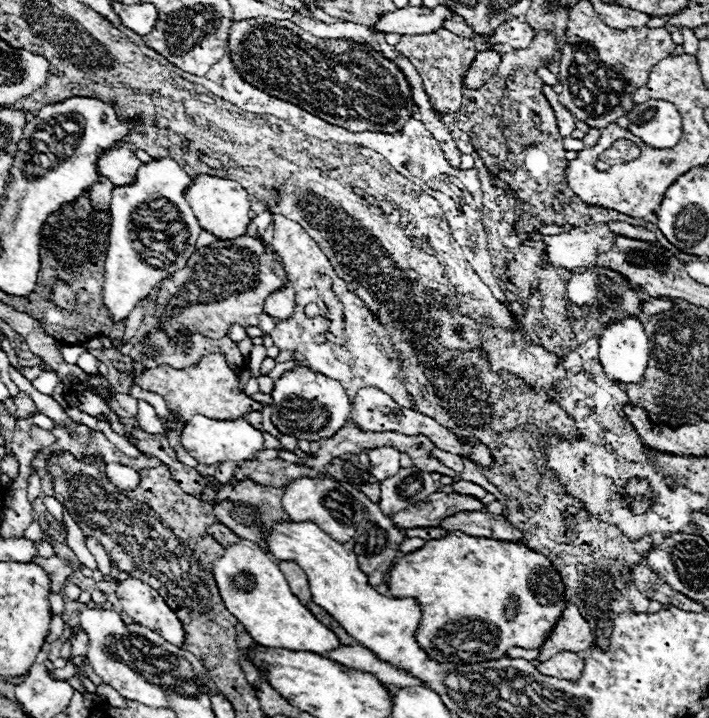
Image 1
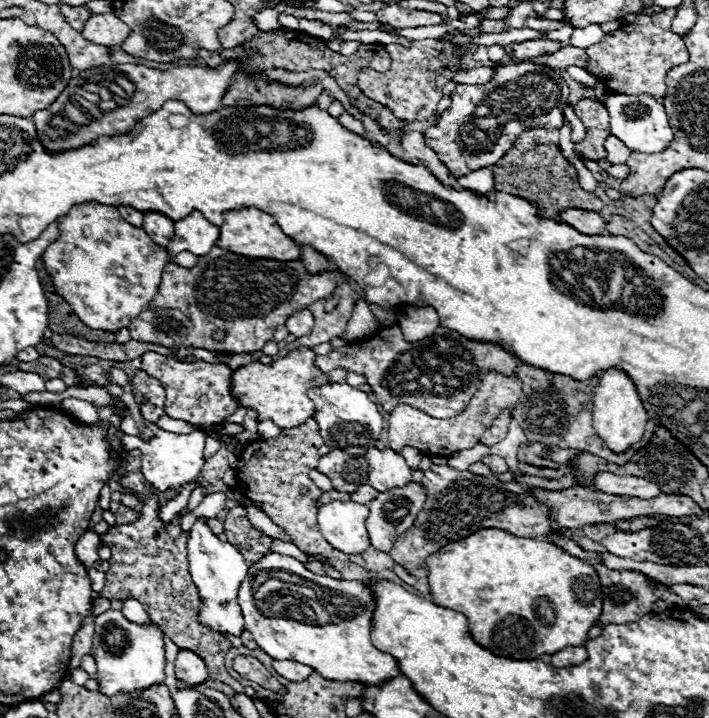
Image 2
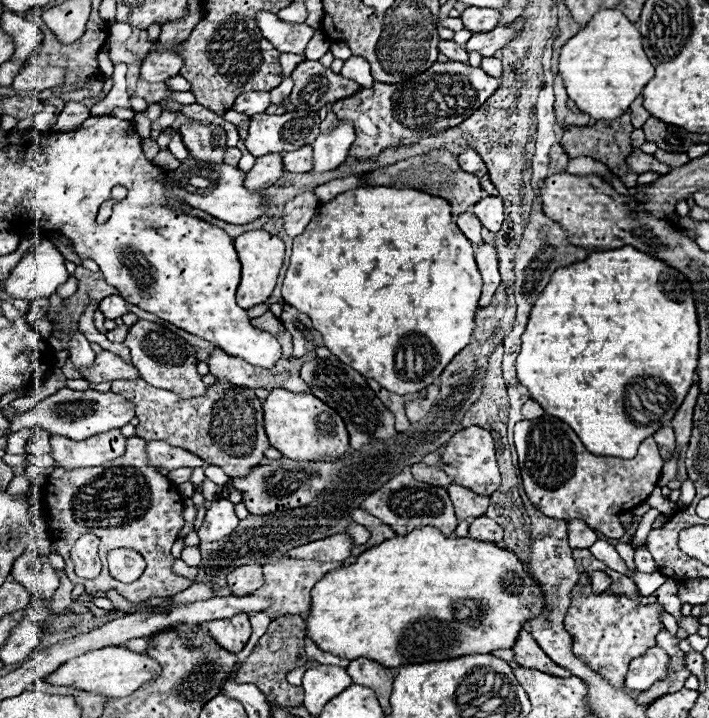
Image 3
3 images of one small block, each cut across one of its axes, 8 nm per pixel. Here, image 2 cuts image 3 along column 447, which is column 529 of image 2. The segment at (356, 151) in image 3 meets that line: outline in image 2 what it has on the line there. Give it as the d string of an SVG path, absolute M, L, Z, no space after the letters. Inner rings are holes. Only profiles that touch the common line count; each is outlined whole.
M532 62L502 64L492 80L482 86L456 86L450 108L442 112L436 126L424 132L426 144L460 178L502 160L526 128L560 128L564 124L566 104L568 86L556 70Z

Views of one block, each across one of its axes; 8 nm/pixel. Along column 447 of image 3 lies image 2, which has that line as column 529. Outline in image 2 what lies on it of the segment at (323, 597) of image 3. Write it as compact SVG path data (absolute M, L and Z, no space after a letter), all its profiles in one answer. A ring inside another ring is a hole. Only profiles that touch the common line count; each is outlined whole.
M484 528L464 540L458 540L454 544L448 544L444 548L440 548L438 552L434 552L428 560L426 560L428 568L430 568L430 574L428 574L428 584L430 584L430 594L432 594L432 602L438 604L438 606L444 606L444 608L450 608L450 610L456 610L460 614L464 614L470 622L470 634L472 638L488 648L492 654L498 654L498 656L504 656L504 658L514 658L514 660L536 660L540 658L542 654L554 654L554 652L560 652L562 648L566 646L584 646L586 640L588 640L588 630L594 626L594 622L600 618L602 614L602 584L600 584L600 578L598 578L598 572L584 560L564 552L560 546L556 544L550 544L546 540L538 540L538 538L522 538L522 536L514 536L506 530L498 530L498 528Z

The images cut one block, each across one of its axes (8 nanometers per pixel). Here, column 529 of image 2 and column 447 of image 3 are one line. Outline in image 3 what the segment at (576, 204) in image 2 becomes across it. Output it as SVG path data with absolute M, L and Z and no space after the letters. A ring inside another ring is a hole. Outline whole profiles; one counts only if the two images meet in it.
M432 150L424 156L416 156L410 160L402 160L396 162L388 168L376 168L372 172L368 172L368 182L366 186L394 186L394 188L414 188L432 196L440 196L450 200L452 204L452 214L458 216L466 210L470 210L470 206L474 206L478 200L482 200L482 196L486 196L486 192L480 188L480 180L474 174L464 172L458 166L458 158L454 154L450 154L448 150Z

